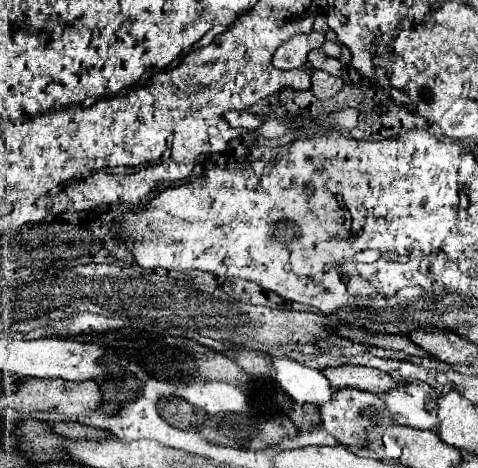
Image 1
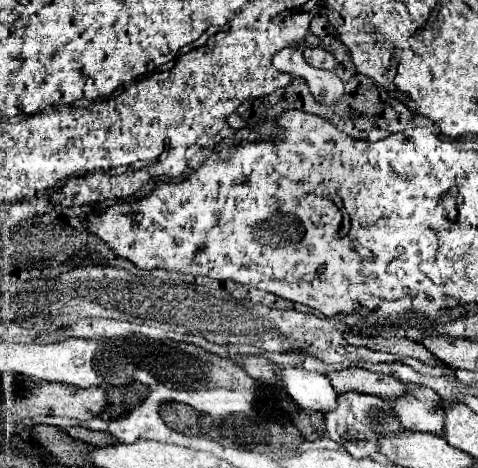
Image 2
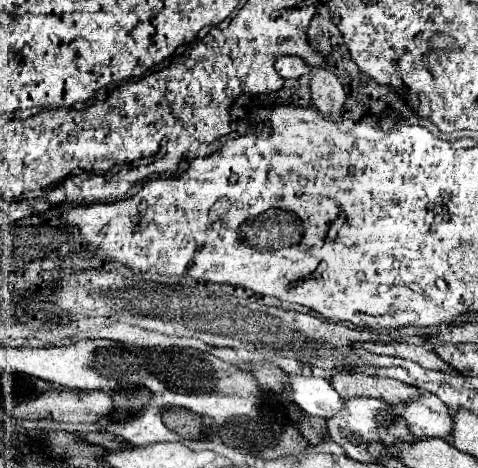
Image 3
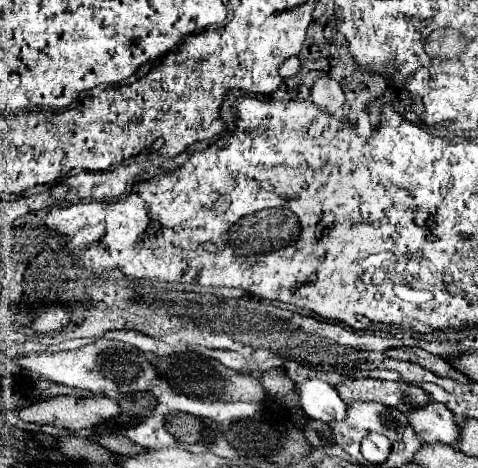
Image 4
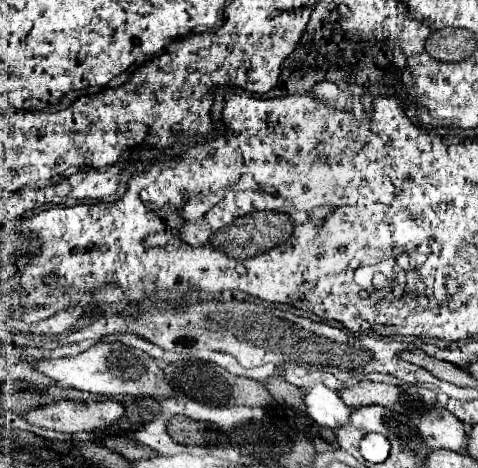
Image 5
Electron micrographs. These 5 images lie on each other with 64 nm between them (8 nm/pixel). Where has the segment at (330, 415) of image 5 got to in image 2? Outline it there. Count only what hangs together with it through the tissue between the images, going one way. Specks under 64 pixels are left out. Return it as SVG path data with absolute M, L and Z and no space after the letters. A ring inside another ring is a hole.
M288 366L280 370L280 380L298 406L316 412L336 408L338 394L334 392L330 380L324 374Z

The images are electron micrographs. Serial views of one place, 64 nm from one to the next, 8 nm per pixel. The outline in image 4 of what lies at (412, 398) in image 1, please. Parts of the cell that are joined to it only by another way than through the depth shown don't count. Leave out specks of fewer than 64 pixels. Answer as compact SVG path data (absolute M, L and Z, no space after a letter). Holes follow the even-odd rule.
M428 402L422 408L416 408L406 414L414 432L422 442L444 442L456 444L460 436L460 426L454 420L454 414L440 402Z

